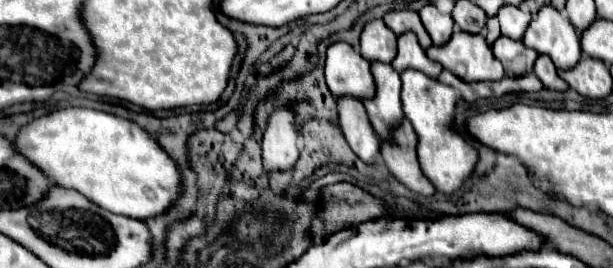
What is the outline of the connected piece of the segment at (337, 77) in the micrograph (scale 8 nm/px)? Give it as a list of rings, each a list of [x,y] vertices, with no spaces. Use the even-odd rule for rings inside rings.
[[[344,41],[328,47],[326,85],[336,99],[346,95],[356,99],[372,99],[376,95],[376,83],[370,73],[370,63]]]

